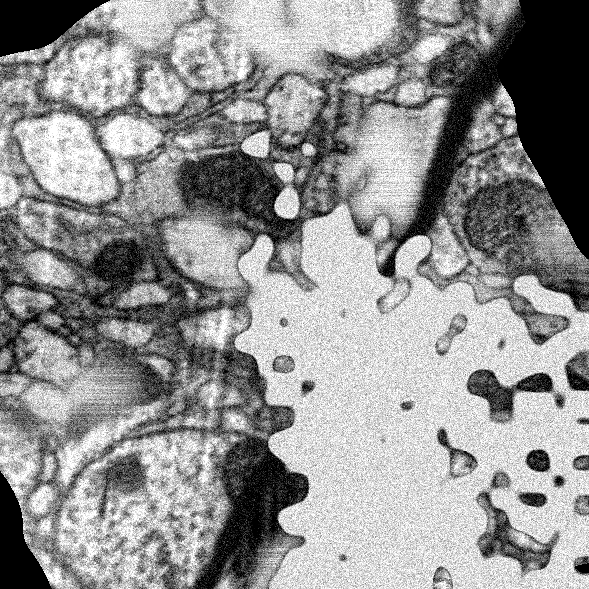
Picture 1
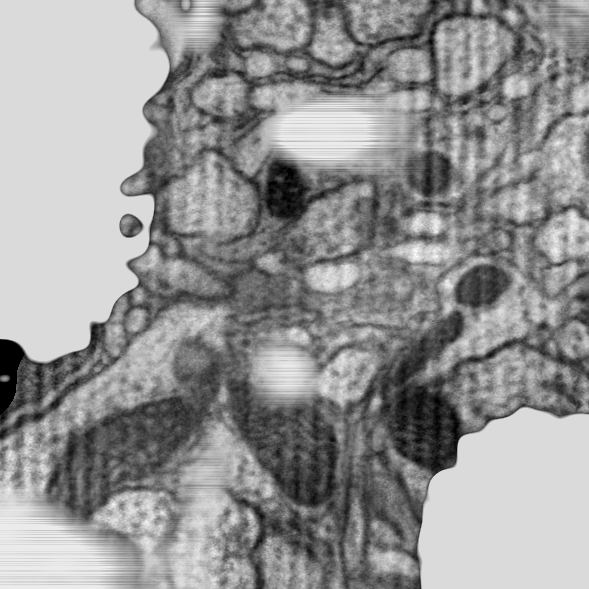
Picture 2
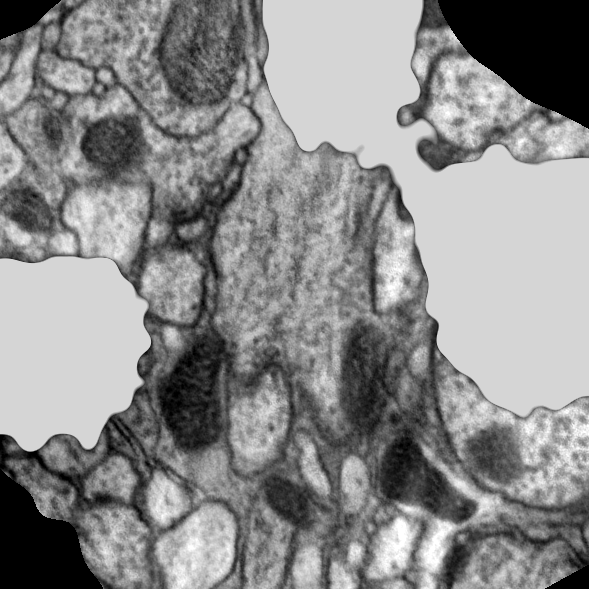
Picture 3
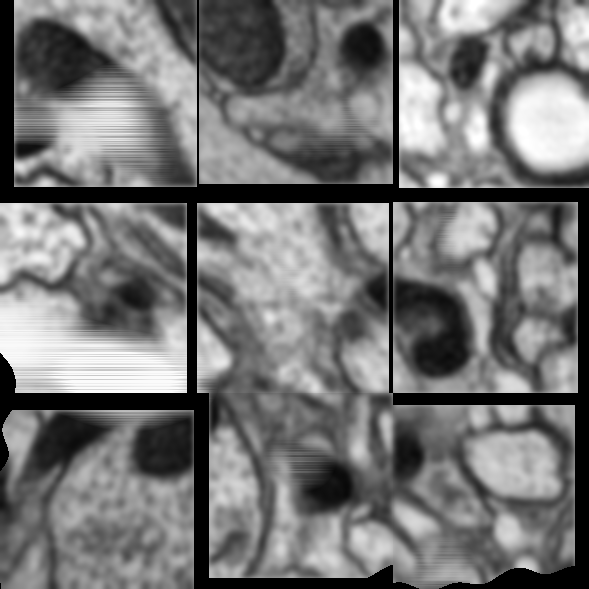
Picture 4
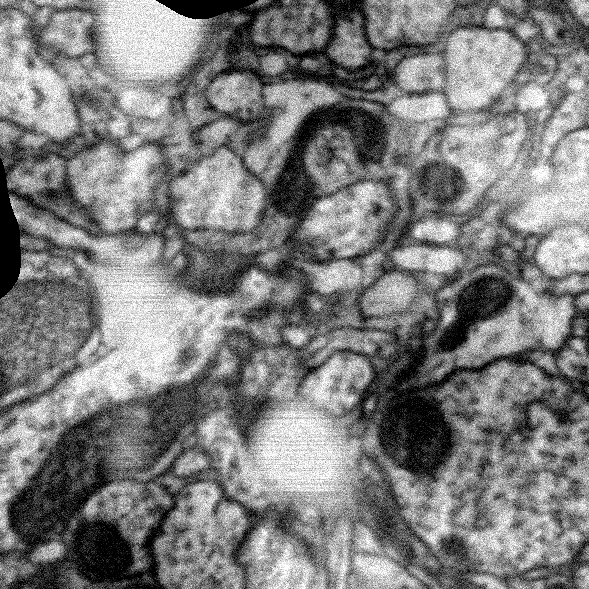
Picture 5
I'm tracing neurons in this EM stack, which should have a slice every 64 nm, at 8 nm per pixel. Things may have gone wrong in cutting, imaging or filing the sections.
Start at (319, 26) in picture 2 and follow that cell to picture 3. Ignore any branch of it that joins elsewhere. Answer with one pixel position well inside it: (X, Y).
(116, 477)

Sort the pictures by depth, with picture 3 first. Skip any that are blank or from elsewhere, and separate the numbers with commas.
3, 1, 4, 5, 2

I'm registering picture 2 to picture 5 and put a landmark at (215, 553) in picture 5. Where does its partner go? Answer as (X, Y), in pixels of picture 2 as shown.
(230, 557)

